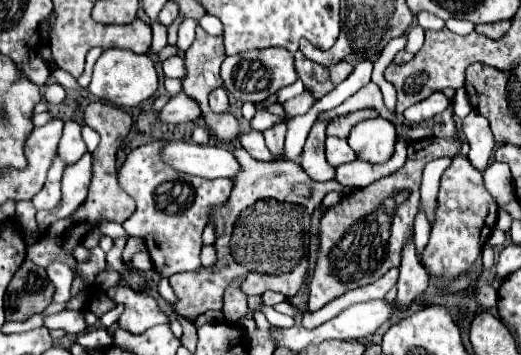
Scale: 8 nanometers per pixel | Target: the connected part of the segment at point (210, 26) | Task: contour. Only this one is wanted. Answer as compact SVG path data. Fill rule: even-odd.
M202 16L202 20L200 20L200 26L208 32L208 34L212 34L212 36L220 36L222 34L222 24L220 24L220 20L216 18L216 16Z

